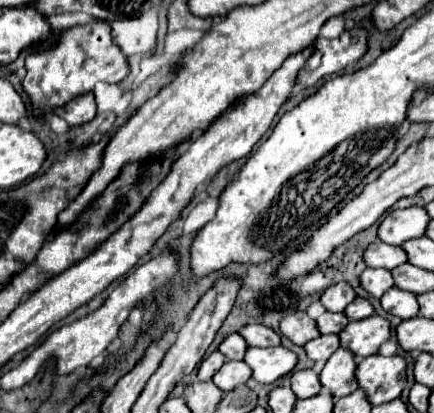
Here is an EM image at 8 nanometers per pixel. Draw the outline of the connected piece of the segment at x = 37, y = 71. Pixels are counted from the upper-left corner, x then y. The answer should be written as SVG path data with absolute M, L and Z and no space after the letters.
M88 23L62 31L56 47L26 57L26 77L22 81L24 91L30 97L32 113L36 119L44 119L46 111L64 107L70 99L90 93L96 83L120 83L128 75L128 61L122 51L112 45L110 25Z

